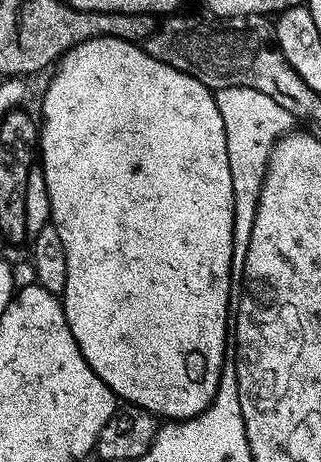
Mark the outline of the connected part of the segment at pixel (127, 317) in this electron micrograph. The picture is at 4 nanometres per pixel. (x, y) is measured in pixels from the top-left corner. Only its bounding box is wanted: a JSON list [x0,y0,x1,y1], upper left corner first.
[38,37,236,423]

